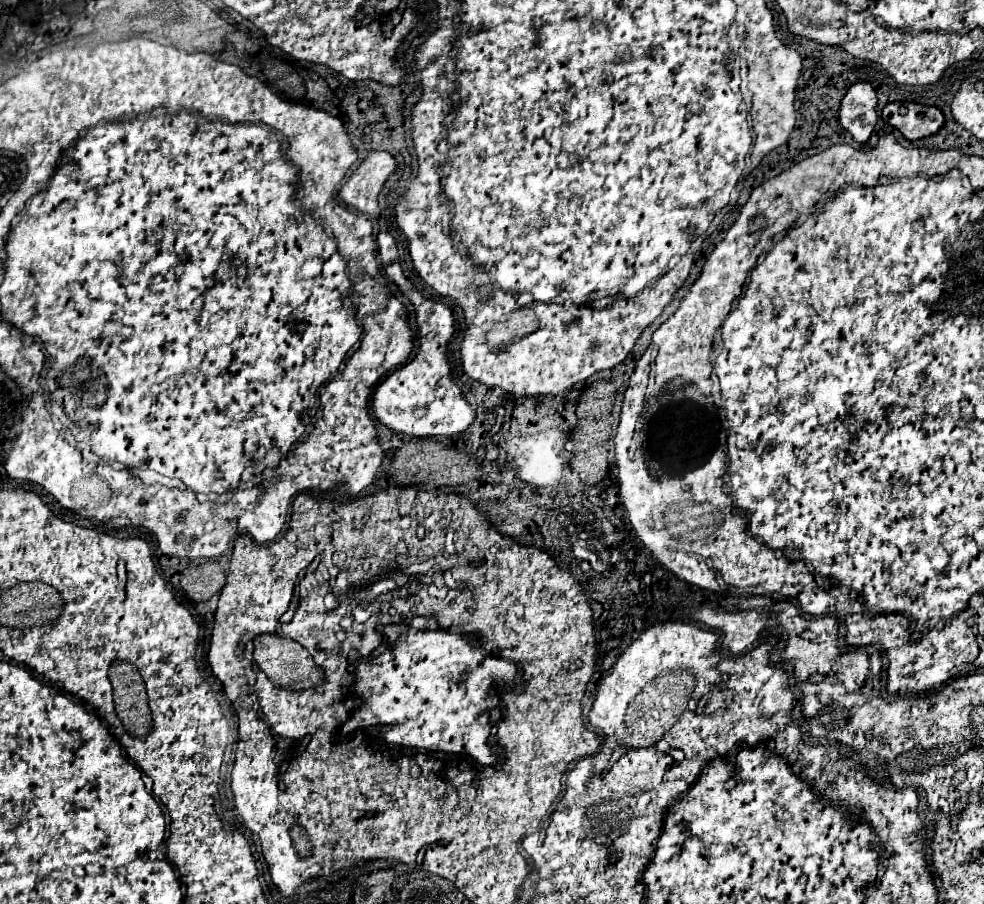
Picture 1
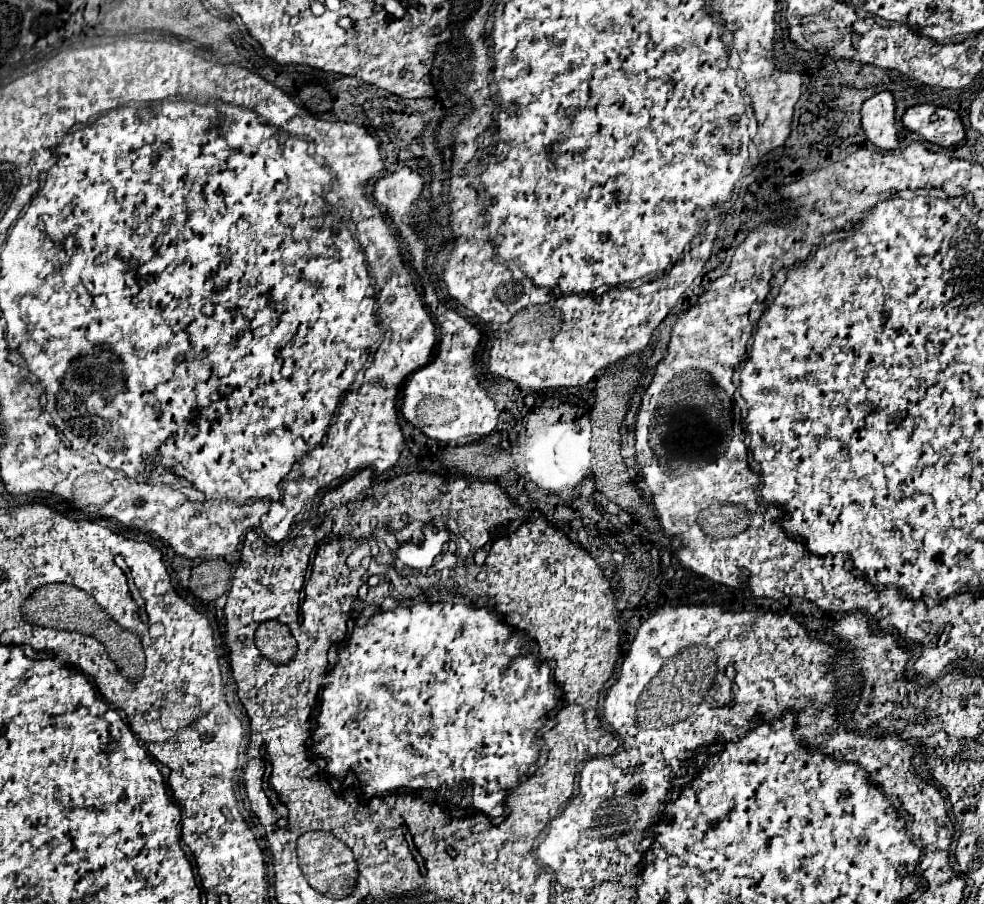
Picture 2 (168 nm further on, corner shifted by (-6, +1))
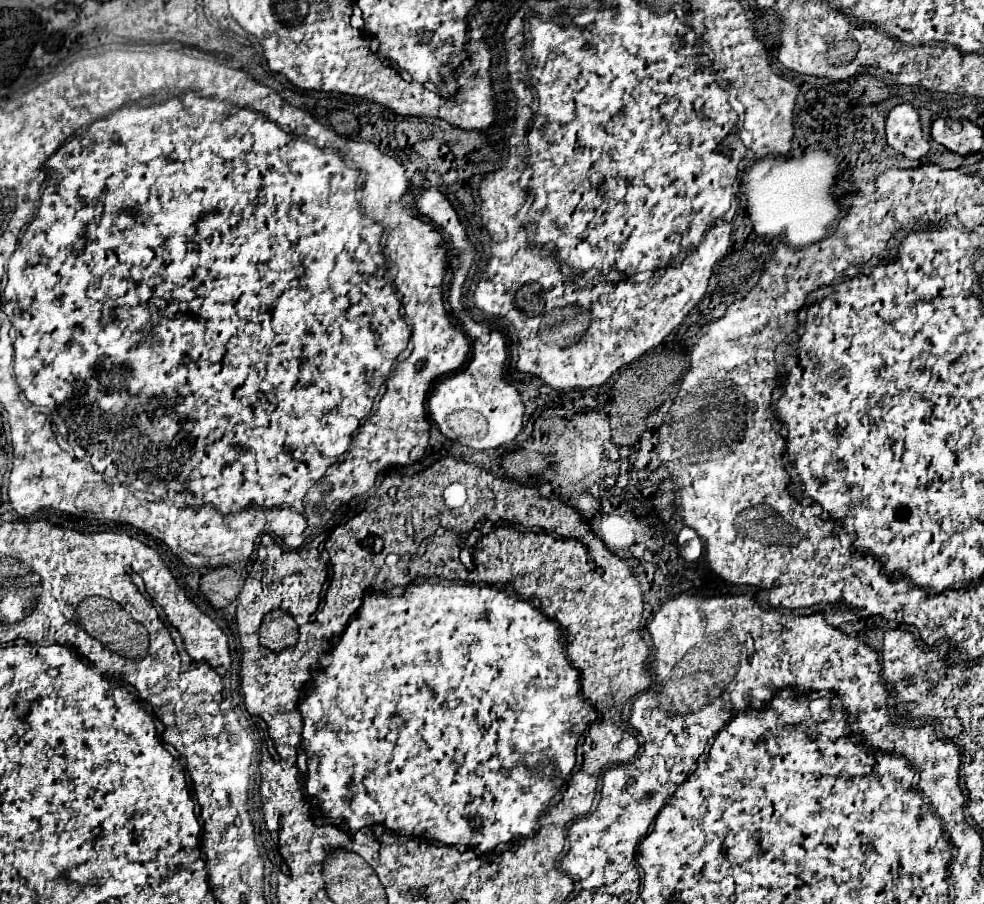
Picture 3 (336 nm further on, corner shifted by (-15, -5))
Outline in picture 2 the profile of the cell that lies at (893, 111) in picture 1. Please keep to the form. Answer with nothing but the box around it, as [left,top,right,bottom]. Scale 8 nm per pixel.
[902,105,966,147]

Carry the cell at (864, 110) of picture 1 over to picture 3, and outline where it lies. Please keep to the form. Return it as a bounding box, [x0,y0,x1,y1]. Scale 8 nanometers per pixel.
[885,105,929,159]

